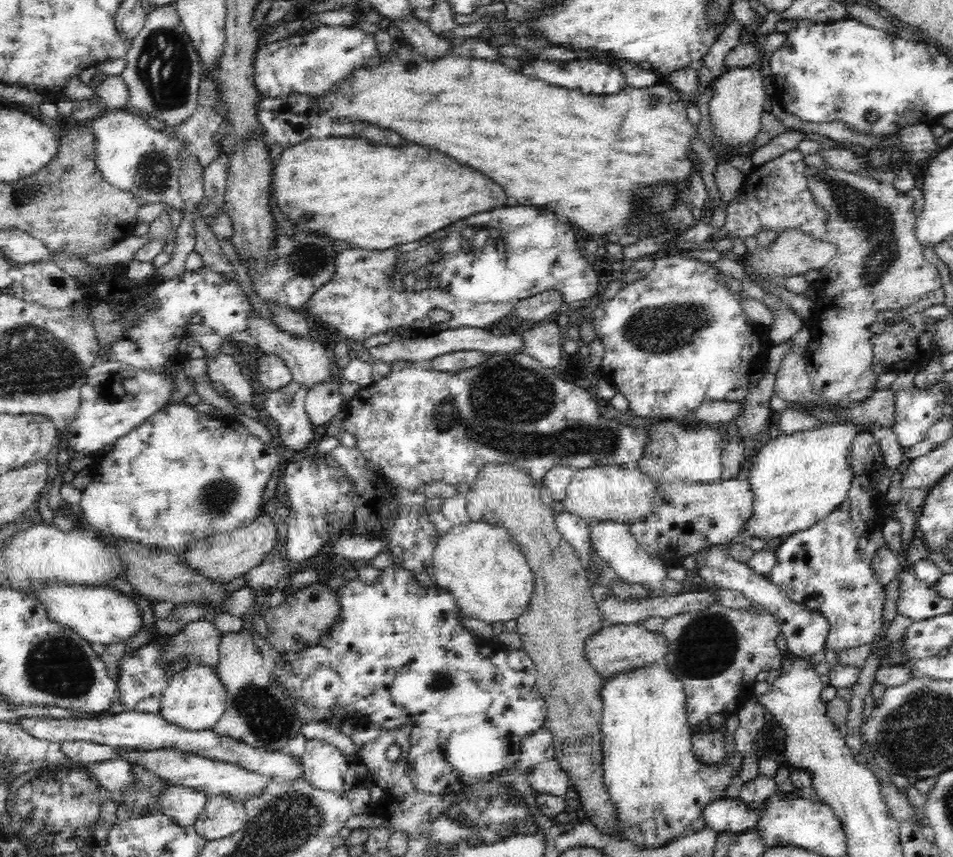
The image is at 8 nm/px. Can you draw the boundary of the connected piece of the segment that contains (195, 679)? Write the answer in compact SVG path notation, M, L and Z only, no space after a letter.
M196 655L186 657L186 668L167 676L163 687L161 709L159 712L170 724L176 724L182 729L206 730L212 729L217 720L224 714L227 690L219 679L213 664L200 662Z

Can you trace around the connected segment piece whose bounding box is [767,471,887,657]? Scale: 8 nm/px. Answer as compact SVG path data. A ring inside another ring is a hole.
M863 471L862 474L853 476L845 501L836 510L818 519L810 528L785 537L775 549L776 566L767 578L784 591L792 602L825 615L829 622L829 637L826 638L824 651L829 657L835 657L847 648L872 644L877 636L883 640L885 638L885 587L878 582L873 571L874 557L881 549L886 549L882 535L883 522L876 520L878 514L878 502L874 502L874 494L870 492L870 472Z

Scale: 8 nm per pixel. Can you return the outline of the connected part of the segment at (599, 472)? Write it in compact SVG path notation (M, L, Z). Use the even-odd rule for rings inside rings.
M592 466L572 473L571 481L564 495L564 511L592 524L604 524L607 521L631 523L650 514L657 503L659 490L653 480L644 480L637 466Z

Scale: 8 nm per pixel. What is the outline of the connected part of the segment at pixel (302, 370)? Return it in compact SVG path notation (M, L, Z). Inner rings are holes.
M252 309L252 314L248 316L248 328L246 328L245 333L256 339L257 348L263 350L265 354L279 356L286 364L286 367L290 369L294 382L304 387L307 391L312 390L314 385L332 381L331 361L326 354L321 339L310 341L296 340L290 334L275 329L273 324L269 323L266 318L260 318L260 314L254 309Z

